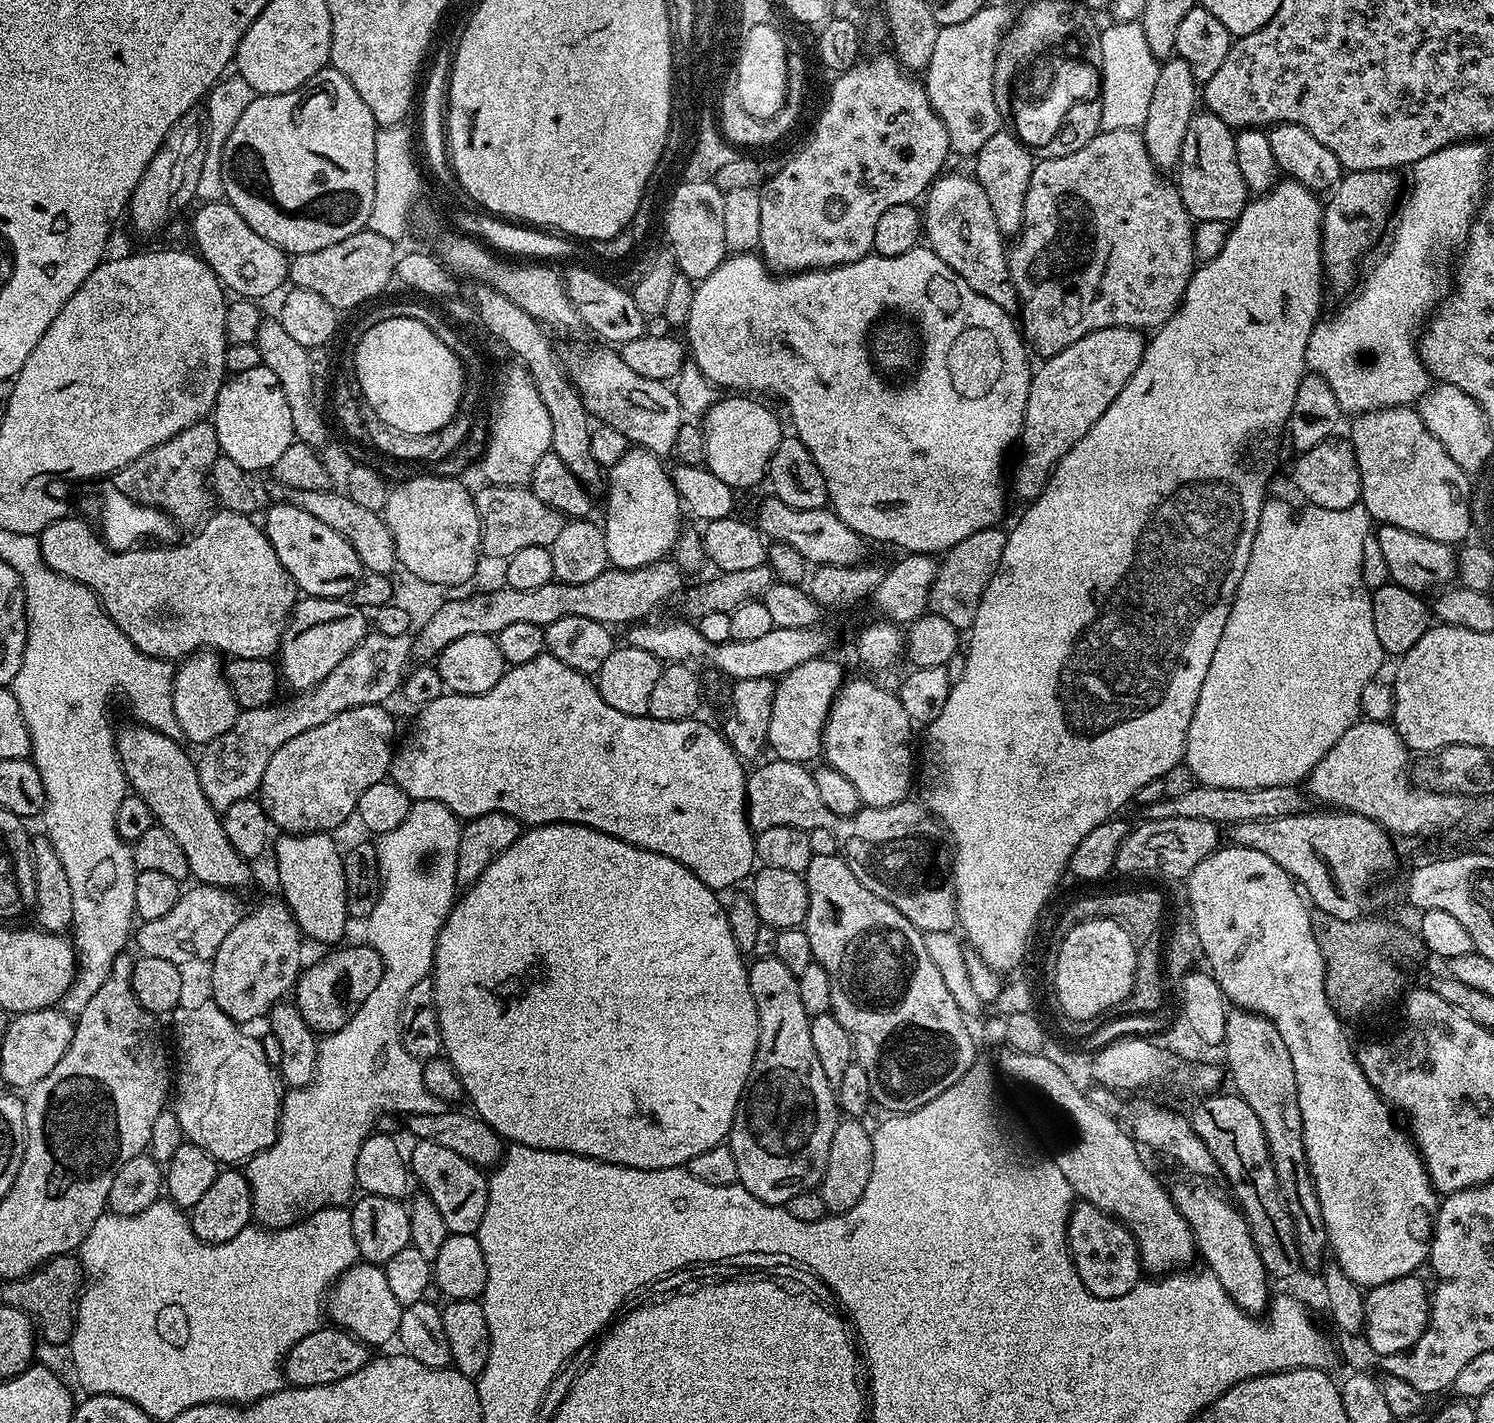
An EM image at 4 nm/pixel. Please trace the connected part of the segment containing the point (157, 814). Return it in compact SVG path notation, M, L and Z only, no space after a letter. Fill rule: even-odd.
M131 722L116 732L116 753L124 771L127 787L146 802L153 821L165 828L182 846L188 871L201 884L241 890L252 880L253 865L243 860L226 838L221 813L210 806L198 778L197 761L188 757L185 745L147 724Z

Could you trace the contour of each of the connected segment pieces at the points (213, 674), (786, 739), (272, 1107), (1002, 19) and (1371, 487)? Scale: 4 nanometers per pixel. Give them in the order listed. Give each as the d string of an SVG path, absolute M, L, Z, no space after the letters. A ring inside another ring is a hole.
M212 650L194 652L179 665L181 668L175 669L172 678L174 714L178 714L178 726L183 739L193 740L197 746L209 744L214 738L226 734L242 711L224 676L225 665L222 660L220 664L219 659L221 657Z
M817 658L799 664L794 670L779 677L774 696L774 706L770 710L767 747L777 760L798 762L807 765L808 760L819 757L822 752L824 724L828 712L836 701L836 695L846 683L844 668L836 660Z
M191 960L180 965L180 973L180 1003L170 1013L172 1028L176 1031L174 1056L180 1059L180 1069L174 1072L174 1111L178 1122L182 1122L185 1137L191 1143L202 1146L202 1150L209 1152L221 1165L240 1166L275 1142L286 1088L279 1071L266 1058L263 1043L255 1040L248 1030L229 1016L222 1014L218 1002L214 1002L211 963L207 960Z
M990 2L982 10L978 10L978 14L970 14L966 22L941 27L934 45L934 54L923 73L922 83L928 91L933 110L946 126L948 142L953 153L961 152L962 155L971 157L978 150L982 150L982 146L986 146L986 141L994 138L996 132L1001 131L1002 114L994 102L994 74L996 58L1002 52L1002 41L1013 24L1014 14L1012 16L1006 5Z
M1412 406L1376 408L1373 412L1359 413L1353 420L1356 421L1352 424L1350 443L1357 458L1358 470L1361 472L1361 494L1359 503L1363 504L1373 521L1379 522L1380 524L1389 524L1390 526L1405 528L1414 534L1422 534L1426 538L1434 538L1434 542L1442 542L1443 544L1456 546L1461 542L1467 541L1468 531L1473 531L1474 528L1472 523L1473 481L1468 481L1471 480L1469 473L1464 472L1462 466L1458 466L1458 462L1454 462L1454 458L1450 458L1450 454L1446 454L1446 446L1442 446L1442 442L1438 442L1438 438L1434 438L1434 434L1430 434L1430 430L1426 430L1426 422L1422 422L1419 411Z

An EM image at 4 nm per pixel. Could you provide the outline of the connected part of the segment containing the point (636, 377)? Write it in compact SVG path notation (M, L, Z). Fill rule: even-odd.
M600 346L576 355L568 362L568 373L589 415L618 430L629 443L666 458L675 451L684 415L675 391L665 382L644 378L624 362L619 351Z

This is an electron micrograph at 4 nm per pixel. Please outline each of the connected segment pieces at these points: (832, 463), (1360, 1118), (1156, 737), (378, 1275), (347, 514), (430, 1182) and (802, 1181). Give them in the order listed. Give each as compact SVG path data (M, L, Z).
M917 246L906 250L906 254L898 254L897 256L869 254L863 256L858 262L850 262L837 268L813 268L810 272L798 272L795 274L777 274L771 271L763 259L756 254L732 254L723 260L718 266L718 270L714 270L714 274L710 274L705 280L699 281L695 285L695 290L694 302L690 302L688 320L682 325L682 332L684 332L685 336L683 336L683 339L686 341L686 348L690 353L691 363L696 364L698 370L708 381L716 385L717 389L731 390L736 394L747 392L764 394L760 392L769 392L770 395L777 396L778 399L785 400L788 403L788 412L792 415L793 426L796 427L793 428L795 435L800 437L800 440L806 446L806 450L810 450L818 470L822 470L822 478L826 478L828 504L832 511L842 518L842 522L846 522L846 526L853 528L859 536L863 536L865 541L881 540L884 544L897 544L898 547L904 548L900 550L908 554L943 554L949 548L958 546L958 542L970 538L970 534L978 534L987 528L995 528L1001 523L1000 519L1004 516L1004 488L1006 492L1006 480L1005 477L1004 480L1000 477L1000 463L1004 460L1004 443L1007 440L1015 441L1020 435L1020 429L1024 426L1026 398L1030 394L1030 382L1032 381L1032 373L1034 371L1034 364L1028 361L1030 348L1022 335L1021 329L1018 327L1017 321L1016 324L1012 321L1013 317L1010 313L1002 306L990 302L990 298L978 294L978 290L971 288L965 280L958 278L958 274L954 274L954 270L950 270L950 266L946 262L942 262L942 258L938 258L938 254L933 252L931 248Z
M1221 846L1202 862L1198 862L1198 866L1194 866L1194 870L1186 877L1187 884L1188 904L1192 907L1190 915L1198 930L1198 938L1202 942L1204 951L1203 959L1206 964L1208 960L1207 967L1211 971L1212 977L1216 979L1218 986L1224 991L1225 997L1235 1007L1245 1008L1247 1012L1256 1012L1270 1022L1274 1022L1278 1034L1282 1034L1282 1042L1286 1042L1286 1050L1290 1050L1290 1062L1294 1062L1294 1074L1298 1082L1298 1108L1302 1110L1302 1142L1306 1150L1308 1169L1318 1194L1318 1206L1322 1210L1322 1222L1328 1235L1328 1248L1331 1255L1332 1252L1336 1255L1335 1263L1364 1290L1382 1286L1386 1282L1394 1282L1394 1278L1413 1275L1417 1271L1416 1267L1423 1260L1425 1263L1430 1256L1434 1217L1438 1211L1438 1193L1432 1187L1432 1179L1428 1177L1428 1168L1424 1164L1424 1159L1420 1157L1420 1153L1417 1152L1411 1135L1392 1121L1394 1112L1388 1101L1374 1090L1374 1086L1370 1086L1368 1080L1364 1079L1364 1072L1356 1060L1353 1045L1348 1045L1348 1036L1344 1033L1345 1025L1332 1008L1331 1002L1326 998L1324 959L1318 950L1318 942L1314 938L1312 912L1301 889L1296 881L1286 874L1286 870L1282 870L1282 866L1278 866L1278 862L1266 858L1266 854L1258 854L1258 850L1253 848L1235 846Z
M1281 179L1272 191L1249 199L1248 205L1244 207L1240 217L1231 225L1224 249L1220 251L1218 258L1200 264L1193 272L1190 282L1186 286L1186 294L1180 304L1180 311L1174 313L1165 324L1160 325L1151 333L1150 339L1144 346L1142 362L1138 362L1138 370L1134 370L1134 374L1128 379L1126 386L1122 386L1122 394L1118 394L1118 398L1114 398L1114 402L1110 402L1106 414L1102 414L1102 418L1098 418L1098 422L1094 422L1094 426L1090 426L1090 430L1086 430L1086 434L1082 434L1082 438L1078 438L1078 442L1074 442L1072 449L1058 462L1058 466L1052 472L1048 485L1044 487L1040 497L1025 507L1028 509L1021 514L1020 521L1008 532L1006 550L1002 550L1000 569L992 575L992 580L982 594L978 614L970 629L972 637L969 640L967 637L966 640L966 670L962 670L962 682L952 685L950 694L946 698L946 706L942 706L942 714L938 714L938 718L934 718L934 722L930 722L923 729L924 753L921 756L919 753L918 756L918 780L919 783L920 780L924 783L923 803L939 823L940 820L944 823L945 830L952 832L952 840L956 843L956 857L952 860L952 876L950 872L950 887L954 893L959 931L967 943L968 940L972 943L971 951L984 959L998 973L1008 974L1016 970L1011 970L1011 968L1018 967L1020 959L1026 956L1028 952L1026 942L1034 932L1032 927L1035 926L1040 911L1047 906L1052 891L1059 886L1060 879L1066 876L1068 863L1078 842L1082 842L1082 838L1086 838L1086 834L1090 834L1090 830L1094 830L1094 826L1102 826L1102 822L1123 813L1120 811L1128 803L1131 805L1135 801L1138 790L1142 790L1142 786L1146 786L1146 782L1163 780L1167 771L1178 766L1184 759L1190 718L1194 718L1194 706L1198 706L1198 694L1202 694L1202 682L1206 682L1206 670L1210 670L1210 658L1214 658L1214 650L1218 650L1218 638L1222 638L1226 618L1230 618L1230 606L1236 597L1238 582L1242 582L1246 562L1250 562L1254 538L1258 534L1260 525L1260 515L1264 509L1266 497L1269 495L1269 493L1267 494L1268 479L1276 472L1276 455L1280 452L1280 436L1282 440L1288 426L1290 410L1294 410L1294 394L1298 394L1298 386L1310 364L1312 331L1316 329L1316 325L1321 319L1320 303L1324 300L1324 292L1326 293L1324 259L1320 249L1320 230L1323 223L1324 204L1321 197L1296 180Z
M357 1262L336 1279L326 1297L326 1316L335 1327L357 1336L363 1344L384 1344L400 1331L402 1306L386 1283L386 1274L379 1264Z
M277 482L270 484L269 501L298 506L302 510L306 510L306 514L318 518L318 522L326 522L326 526L330 526L330 530L338 530L338 534L342 534L342 538L346 538L346 542L350 542L350 546L354 546L358 558L364 563L367 571L388 574L391 573L392 567L394 569L397 567L394 538L381 513L365 510L362 506L358 506L358 502L354 502L354 498L350 498L347 491L344 490L332 492L331 487L322 490L302 490L292 489L288 485Z
M429 1140L413 1143L410 1152L410 1171L415 1183L438 1206L442 1218L446 1222L449 1233L473 1235L480 1229L482 1214L486 1214L488 1201L488 1176L475 1164L471 1164L462 1154L454 1154L454 1150L446 1150L446 1146L438 1146Z
M776 955L762 956L748 964L750 994L754 994L754 1006L758 1006L760 1019L758 1050L726 1141L728 1148L734 1150L740 1187L754 1198L777 1206L786 1205L795 1195L819 1189L826 1170L826 1158L830 1158L830 1141L834 1139L838 1123L834 1086L826 1078L822 1062L818 1062L818 1053L814 1051L810 1017L798 995L796 978L786 966L782 966Z

